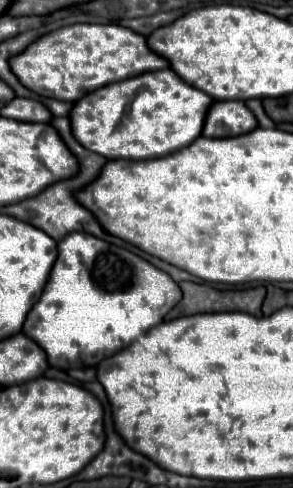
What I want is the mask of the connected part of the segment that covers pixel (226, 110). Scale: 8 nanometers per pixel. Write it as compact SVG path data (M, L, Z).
M215 101L205 117L203 137L237 137L257 127L255 115L243 101Z

